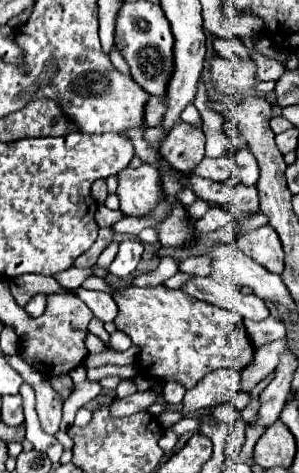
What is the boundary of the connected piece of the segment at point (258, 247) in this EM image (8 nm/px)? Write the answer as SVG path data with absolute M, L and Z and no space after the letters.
M269 224L261 226L255 232L239 236L235 244L245 256L253 258L273 274L283 274L283 246L277 232Z

